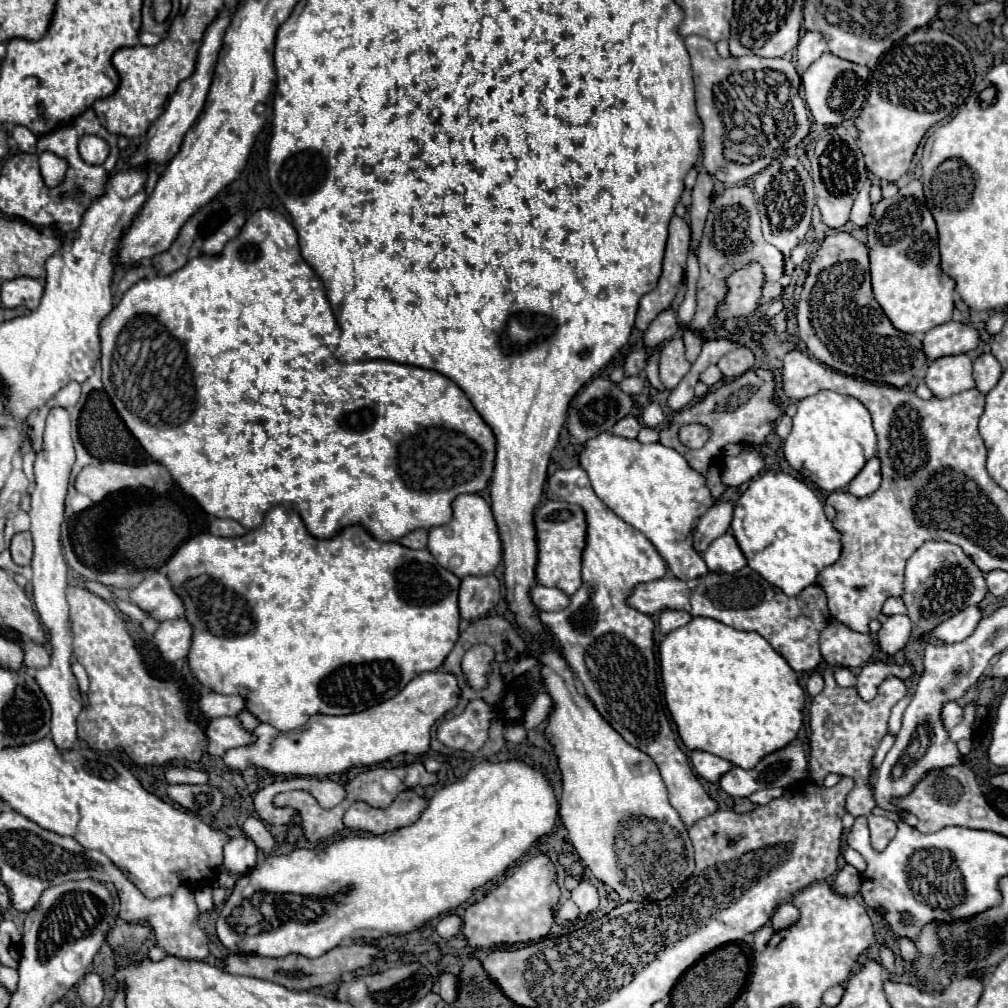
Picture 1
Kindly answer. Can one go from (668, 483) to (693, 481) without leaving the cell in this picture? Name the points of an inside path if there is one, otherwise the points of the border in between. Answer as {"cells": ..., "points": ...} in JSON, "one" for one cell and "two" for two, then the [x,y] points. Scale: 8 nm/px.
{"cells":"one","points":[[680,488]]}

